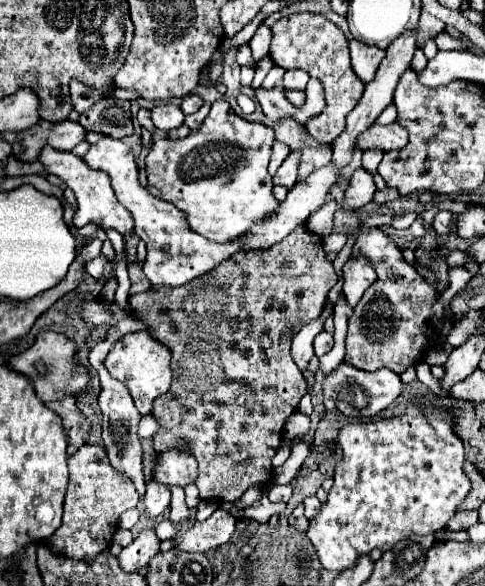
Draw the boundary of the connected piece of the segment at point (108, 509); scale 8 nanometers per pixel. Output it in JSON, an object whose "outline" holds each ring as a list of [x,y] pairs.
{"outline":[[[85,445],[75,455],[68,457],[67,463],[71,475],[63,505],[63,523],[49,539],[41,543],[49,545],[53,553],[59,553],[67,559],[91,563],[109,547],[119,515],[125,509],[137,507],[139,495],[125,475],[113,471],[103,445]]]}

